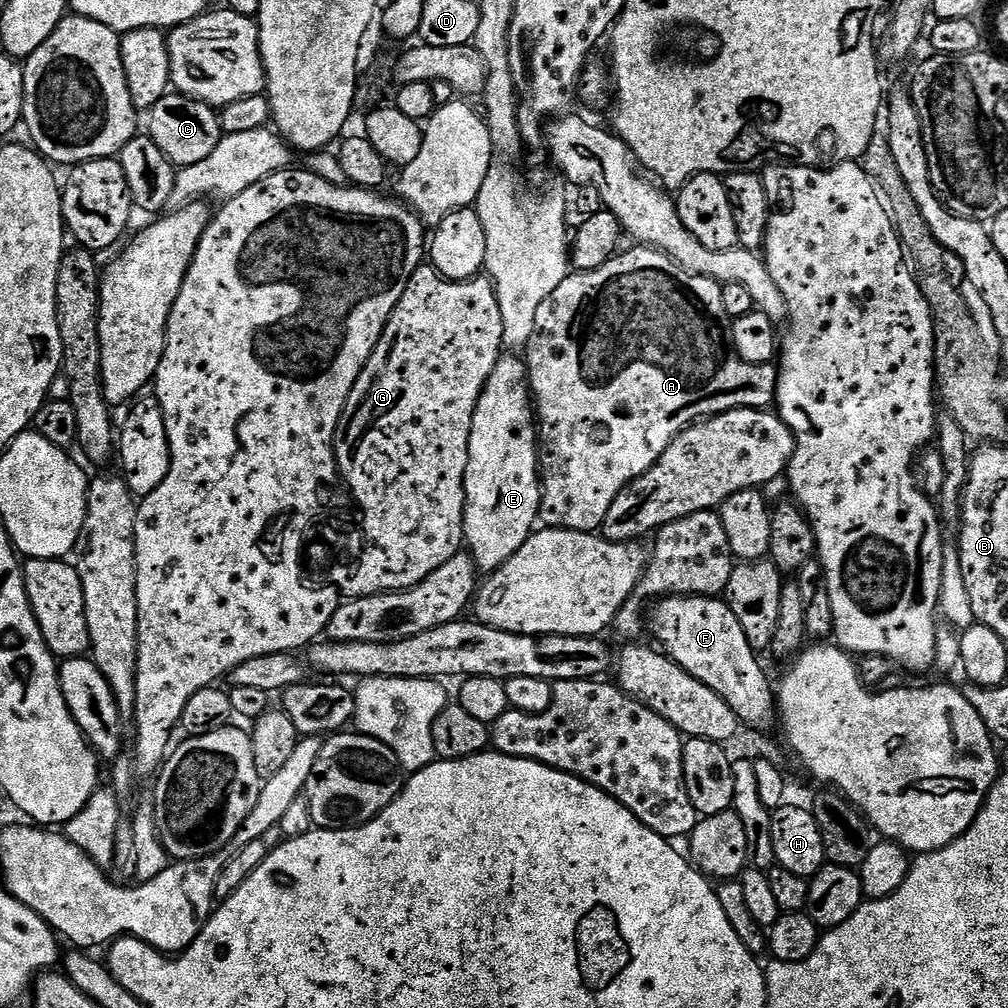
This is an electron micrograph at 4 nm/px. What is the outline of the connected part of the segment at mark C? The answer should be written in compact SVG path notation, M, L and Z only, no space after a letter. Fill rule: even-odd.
M169 94L162 97L153 108L147 109L148 128L147 135L166 154L166 158L177 169L194 166L194 162L202 162L202 158L210 158L214 146L218 146L222 135L220 118L217 109L203 104L193 96Z

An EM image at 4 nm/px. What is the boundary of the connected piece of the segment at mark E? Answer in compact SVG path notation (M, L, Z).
M516 354L501 355L500 361L494 366L490 378L486 378L486 386L478 398L478 406L474 410L472 429L470 430L470 442L468 443L468 461L466 462L466 474L464 475L464 544L470 553L473 562L481 573L491 574L503 566L516 551L527 542L538 524L540 514L540 493L542 485L538 475L538 424L534 419L534 401L528 382L528 365Z

